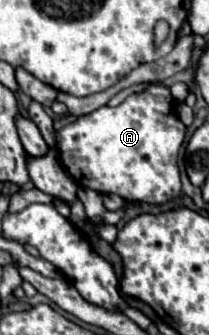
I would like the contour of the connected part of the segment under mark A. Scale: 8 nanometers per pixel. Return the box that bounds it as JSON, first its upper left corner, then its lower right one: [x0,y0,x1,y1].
[56,85,186,205]

